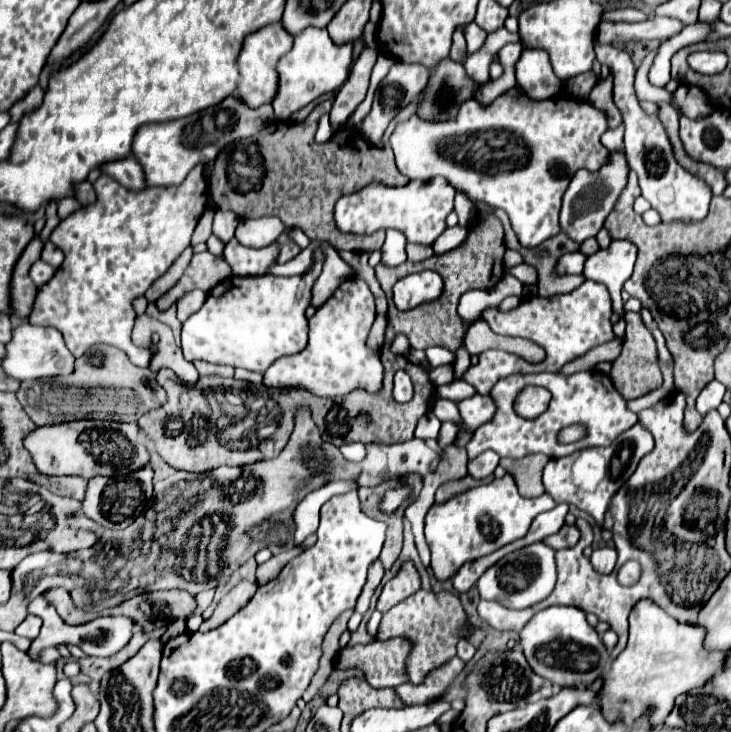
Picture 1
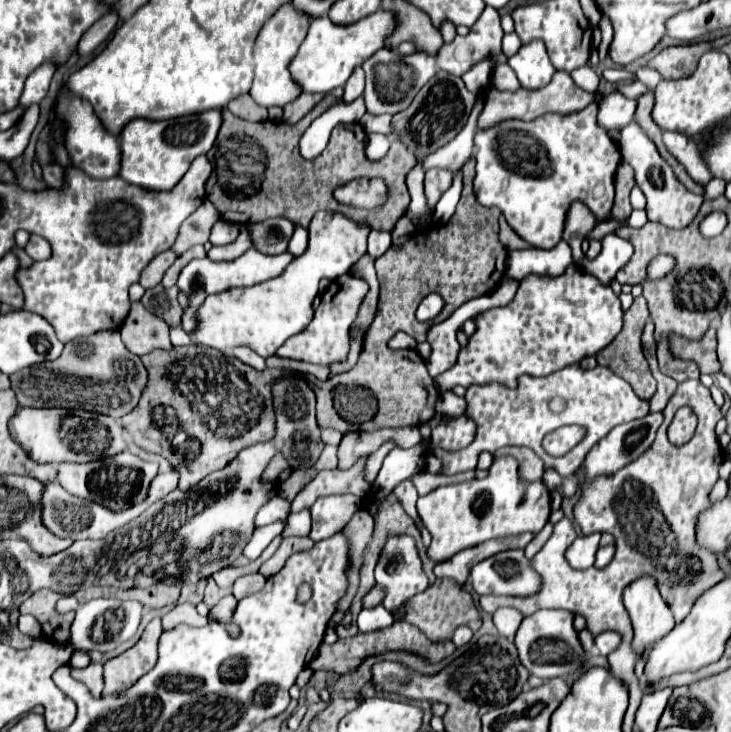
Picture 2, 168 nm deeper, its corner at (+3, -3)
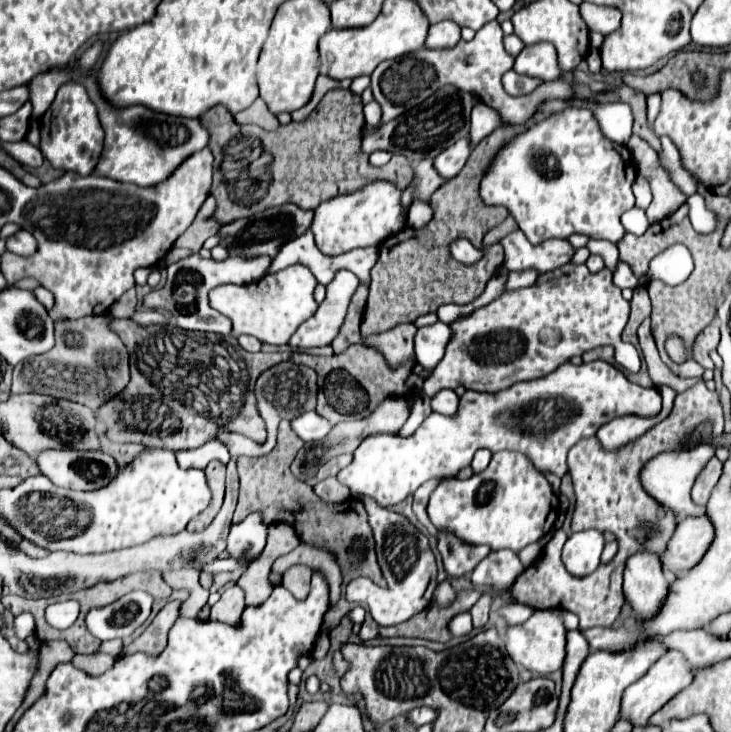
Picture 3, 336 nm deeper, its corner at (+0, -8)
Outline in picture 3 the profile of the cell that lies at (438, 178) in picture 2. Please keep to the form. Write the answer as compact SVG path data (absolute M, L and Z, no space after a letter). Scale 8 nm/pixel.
M463 138L459 142L455 142L453 146L449 146L447 150L443 150L437 158L435 158L435 170L439 170L439 176L449 180L449 178L455 178L455 174L463 168L463 164L467 162L471 154L471 148L469 148L469 140Z

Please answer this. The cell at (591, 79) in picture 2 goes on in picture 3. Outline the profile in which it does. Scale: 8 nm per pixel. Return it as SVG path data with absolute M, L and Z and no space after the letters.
M537 42L531 46L525 46L521 54L515 58L513 70L517 74L537 78L537 80L557 80L563 78L563 70L557 64L555 46L549 42Z

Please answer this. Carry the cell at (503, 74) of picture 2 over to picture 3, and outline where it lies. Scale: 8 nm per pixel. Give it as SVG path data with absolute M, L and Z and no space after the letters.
M509 70L503 74L503 88L507 94L511 96L523 96L533 92L541 82L535 78L527 78L527 76L519 76L515 70Z

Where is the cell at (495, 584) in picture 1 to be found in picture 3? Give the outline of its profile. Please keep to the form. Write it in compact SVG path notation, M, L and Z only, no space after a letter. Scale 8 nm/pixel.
M495 550L471 574L473 586L487 586L493 592L503 592L523 572L519 556L511 550Z

